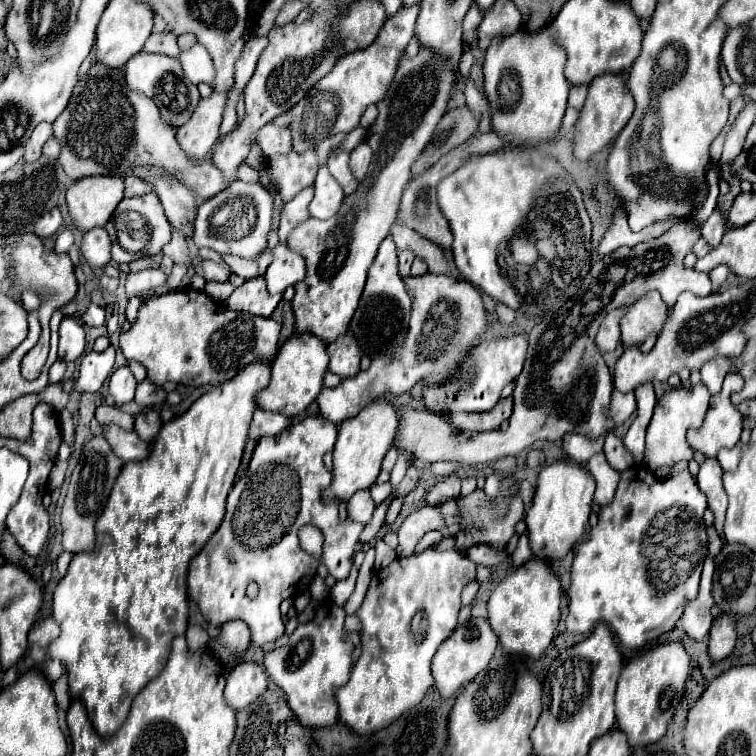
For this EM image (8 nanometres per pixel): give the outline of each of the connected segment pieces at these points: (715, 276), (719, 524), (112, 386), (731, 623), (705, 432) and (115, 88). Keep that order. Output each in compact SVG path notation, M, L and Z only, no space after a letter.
M717 265L711 273L709 273L709 277L711 277L711 281L713 281L713 289L717 291L723 283L725 283L725 279L729 277L729 273L731 273L731 269L729 269L729 265Z
M707 459L705 463L701 463L699 475L697 475L697 485L707 495L709 509L715 513L715 529L717 529L721 541L725 543L723 525L725 525L727 497L725 497L725 489L723 489L723 479L721 477L723 477L723 469L721 469L719 461L717 459Z
M127 365L119 367L109 379L109 393L113 395L115 405L125 405L125 403L133 401L135 389L137 389L137 379L133 377L133 373Z
M727 613L719 615L709 631L709 657L713 661L723 661L725 657L731 655L735 641L737 641L735 619Z
M717 393L711 397L711 407L699 429L687 433L689 443L707 457L715 457L719 449L735 447L741 437L743 417L739 409L731 403L727 393Z
M95 63L91 71L79 79L67 109L53 123L53 135L61 141L59 165L71 179L87 175L127 175L131 167L155 165L191 187L201 199L211 199L227 187L221 171L211 161L197 165L183 157L175 129L165 123L161 125L159 109L147 97L127 87L123 69Z

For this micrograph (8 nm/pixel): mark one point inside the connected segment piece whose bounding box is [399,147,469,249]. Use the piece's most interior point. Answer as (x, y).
(419, 209)

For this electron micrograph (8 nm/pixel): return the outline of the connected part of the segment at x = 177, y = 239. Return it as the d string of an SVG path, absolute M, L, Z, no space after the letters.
M173 229L173 239L163 247L163 253L169 255L177 265L191 265L191 255L189 255L187 239L177 229Z

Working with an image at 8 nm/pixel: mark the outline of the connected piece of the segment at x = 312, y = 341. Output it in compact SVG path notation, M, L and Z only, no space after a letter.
M295 333L289 337L277 357L271 361L271 383L267 385L265 391L257 393L257 405L267 411L281 413L289 419L297 417L303 413L319 395L323 389L323 375L327 371L327 353L325 353L325 343L319 337L313 337L311 333Z

